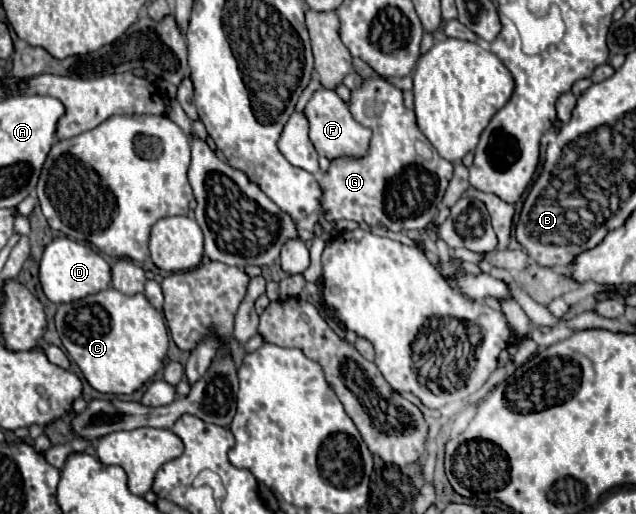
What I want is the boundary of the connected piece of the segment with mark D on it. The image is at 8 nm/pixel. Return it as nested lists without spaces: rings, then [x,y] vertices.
[[[55,238],[43,252],[39,266],[39,280],[45,296],[51,302],[65,304],[107,290],[111,286],[111,266],[93,248],[83,246],[71,238]]]

